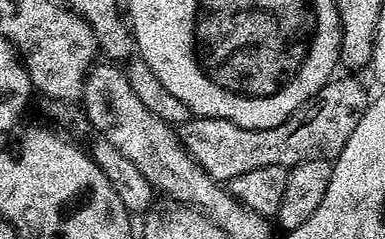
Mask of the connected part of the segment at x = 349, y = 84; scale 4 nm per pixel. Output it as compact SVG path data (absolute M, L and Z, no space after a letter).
M331 78L280 125L272 125L268 129L248 129L223 119L191 117L177 128L178 140L187 153L219 181L235 179L240 177L240 173L249 173L252 169L264 169L264 165L280 165L289 169L304 161L333 161L344 145L348 145L352 129L360 125L360 117L368 106L368 94L356 80L338 78Z

